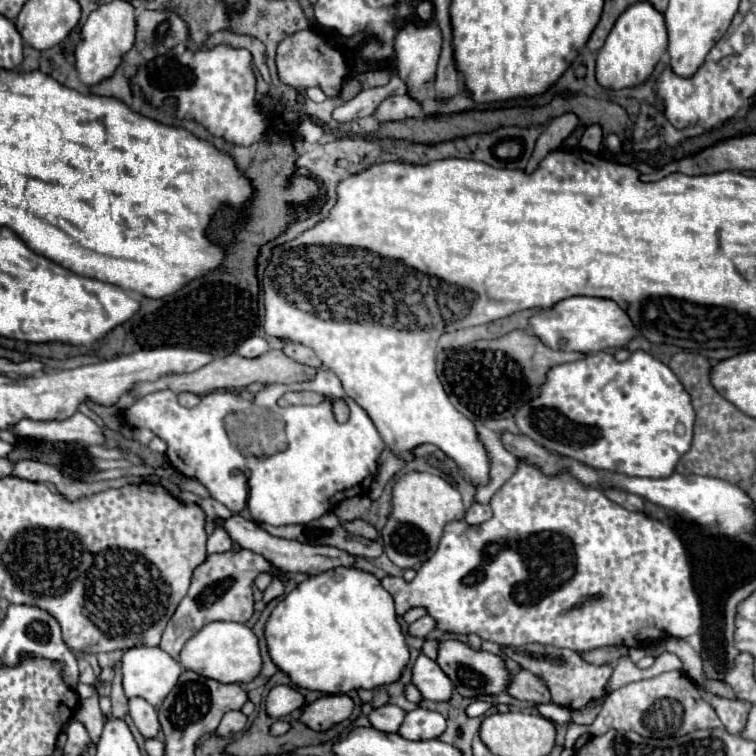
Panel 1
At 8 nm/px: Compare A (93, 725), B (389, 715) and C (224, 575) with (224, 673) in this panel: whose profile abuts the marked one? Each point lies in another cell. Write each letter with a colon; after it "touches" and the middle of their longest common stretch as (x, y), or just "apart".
A: apart
B: apart
C: touches (205, 625)

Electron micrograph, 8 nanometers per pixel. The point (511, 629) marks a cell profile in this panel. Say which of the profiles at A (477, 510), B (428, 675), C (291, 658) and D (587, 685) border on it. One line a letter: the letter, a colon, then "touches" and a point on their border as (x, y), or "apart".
A: touches (484, 521)
B: apart
C: touches (391, 596)
D: touches (544, 643)

